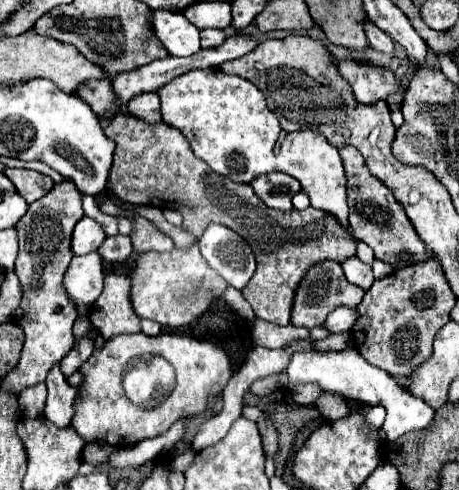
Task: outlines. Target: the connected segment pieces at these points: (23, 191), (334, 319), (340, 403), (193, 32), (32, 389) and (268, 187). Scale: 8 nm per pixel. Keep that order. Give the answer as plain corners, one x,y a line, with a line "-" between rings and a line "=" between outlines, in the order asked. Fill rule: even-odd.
7,168
5,174
9,176
9,180
15,184
17,192
25,198
27,204
39,200
41,196
45,196
53,186
55,182
45,176
45,174
39,174
35,170
17,170
17,168
=
339,306
335,308
327,320
325,320
325,330
329,334
341,334
341,332
349,332
351,326
355,322
355,310
347,308
347,306
=
323,392
315,404
321,412
321,416
325,416
327,420
337,420
337,418
343,418
349,414
349,408
347,408
347,400
343,396
337,396
337,394
331,394
331,392
=
153,10
153,30
171,56
191,56
201,50
199,30
183,16
167,10
=
39,382
35,386
29,386
27,390
21,390
17,398
19,398
19,408
23,416
39,418
43,414
43,406
47,398
47,386
45,382
=
271,172
271,174
263,174
259,178
255,178
251,182
255,194
271,208
277,210
293,210
291,198
299,192
301,184
297,178
291,178
283,172

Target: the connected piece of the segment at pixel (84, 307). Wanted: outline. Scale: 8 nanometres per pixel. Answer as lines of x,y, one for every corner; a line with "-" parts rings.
97,252
75,256
65,274
65,288
79,314
87,314
103,290
103,258

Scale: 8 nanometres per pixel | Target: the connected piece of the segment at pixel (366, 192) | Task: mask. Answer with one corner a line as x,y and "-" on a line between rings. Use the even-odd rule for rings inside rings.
345,146
339,150
339,154
343,158
345,172
347,172
349,224
351,224
351,232
355,234
355,238
371,246
377,260
389,262
391,266
395,266
403,254
409,256
413,264
425,262
429,258
429,252
423,246
421,238
415,234
415,228
411,226
411,222
407,222
407,214
403,206
395,202
395,196
391,194
391,190
383,186
383,182
379,182
375,176
371,176
359,150
355,150
353,146

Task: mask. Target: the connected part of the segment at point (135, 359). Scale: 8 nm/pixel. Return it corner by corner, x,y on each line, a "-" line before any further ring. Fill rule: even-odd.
143,332
123,334
107,340
103,348
93,350
91,358
83,364
81,372
85,374
85,380
79,386
73,428
87,442
103,442
121,448
133,446
147,438
155,438
167,432
177,420
205,412
207,400
211,396
221,396
225,384
233,374
231,360
225,354
225,350
211,344
210,340
185,334
145,336

